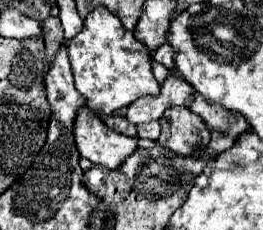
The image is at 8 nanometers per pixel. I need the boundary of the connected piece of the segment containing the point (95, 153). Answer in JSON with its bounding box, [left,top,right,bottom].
[75,108,139,168]

